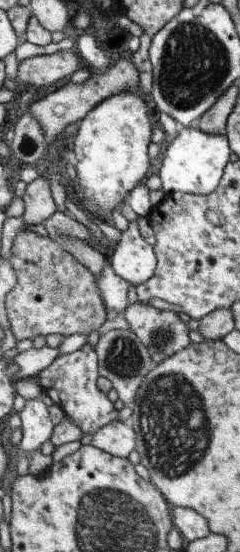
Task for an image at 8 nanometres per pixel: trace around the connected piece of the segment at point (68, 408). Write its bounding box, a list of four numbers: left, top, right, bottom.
[33,343,126,435]

